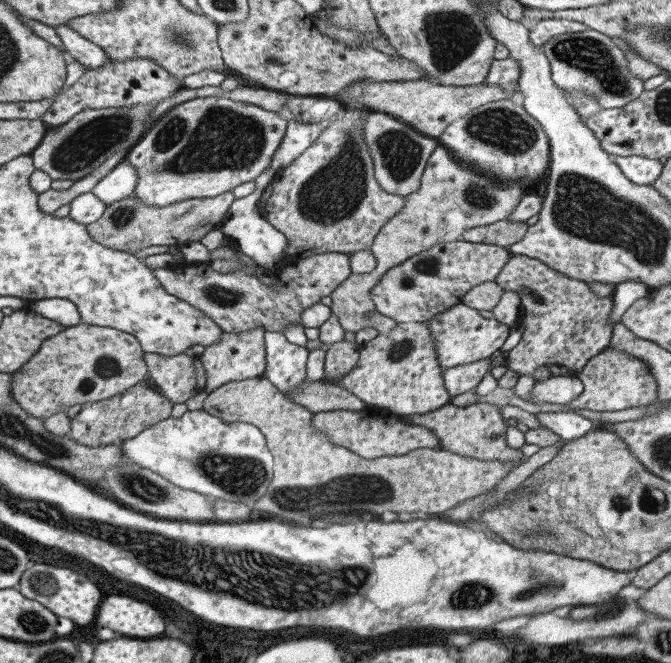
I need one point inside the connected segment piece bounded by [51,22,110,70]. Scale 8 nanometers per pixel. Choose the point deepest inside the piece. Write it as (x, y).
(90, 55)

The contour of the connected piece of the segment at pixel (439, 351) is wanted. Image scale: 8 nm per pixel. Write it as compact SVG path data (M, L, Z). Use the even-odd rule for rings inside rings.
M463 303L453 305L443 313L434 315L427 322L431 338L435 338L435 355L442 370L483 358L493 357L509 335L510 323L498 319L482 318L475 309Z

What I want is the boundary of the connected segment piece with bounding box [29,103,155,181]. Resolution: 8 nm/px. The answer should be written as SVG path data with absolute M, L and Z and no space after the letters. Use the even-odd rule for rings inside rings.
M133 105L124 111L121 108L83 110L61 126L47 127L40 143L29 154L32 165L51 180L79 180L121 149L130 150L146 132L147 117L154 105Z

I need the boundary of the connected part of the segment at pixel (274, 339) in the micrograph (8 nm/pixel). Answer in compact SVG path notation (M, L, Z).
M264 332L265 366L262 377L279 392L296 390L306 378L307 350L289 344L279 332Z

